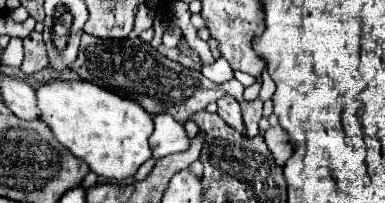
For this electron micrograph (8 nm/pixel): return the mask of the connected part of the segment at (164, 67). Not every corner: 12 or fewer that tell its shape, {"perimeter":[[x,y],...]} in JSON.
{"perimeter":[[83,33],[69,69],[89,83],[185,125],[229,93],[245,135],[259,99],[237,79],[217,85],[139,37]]}

